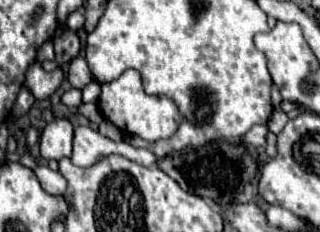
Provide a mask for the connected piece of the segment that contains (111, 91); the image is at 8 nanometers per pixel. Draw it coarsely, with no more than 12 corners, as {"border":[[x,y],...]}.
{"border":[[127,69],[101,85],[101,113],[155,143],[181,121],[177,105],[147,95]]}

